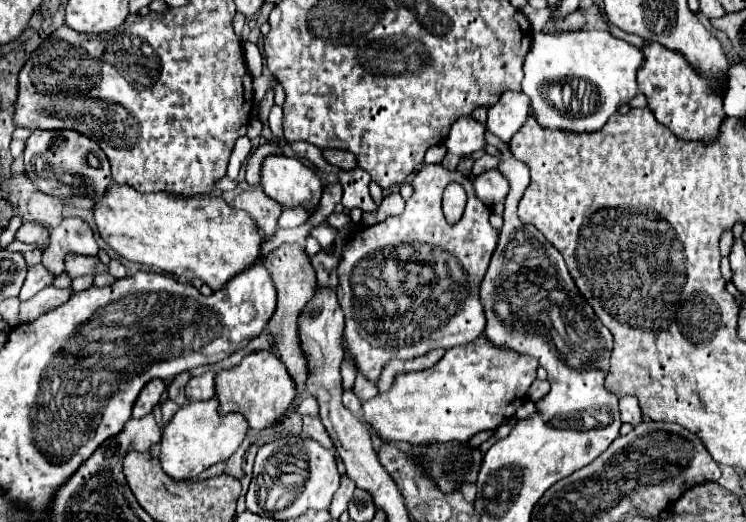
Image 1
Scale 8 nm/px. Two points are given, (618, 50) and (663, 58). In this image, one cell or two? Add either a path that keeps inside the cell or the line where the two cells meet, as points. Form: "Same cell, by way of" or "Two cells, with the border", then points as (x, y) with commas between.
Two cells, with the border (639, 47), (639, 50), (644, 54), (644, 60), (642, 61), (642, 65), (640, 65), (639, 71), (636, 75), (639, 92)

